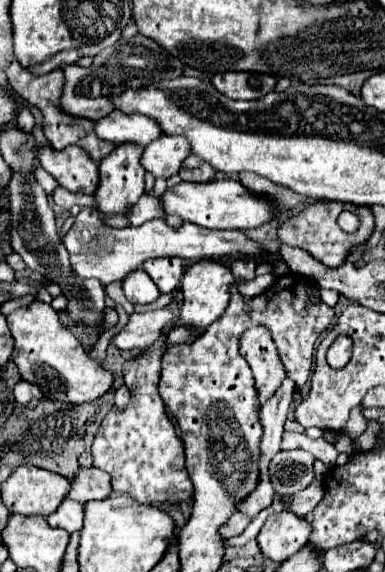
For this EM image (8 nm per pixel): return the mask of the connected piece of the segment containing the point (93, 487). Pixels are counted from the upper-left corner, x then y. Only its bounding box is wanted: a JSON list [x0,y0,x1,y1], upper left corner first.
[68,468,112,506]

